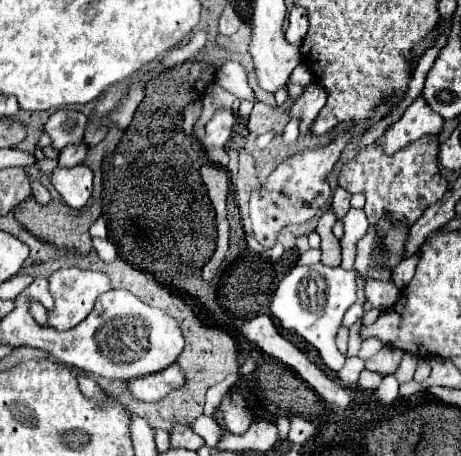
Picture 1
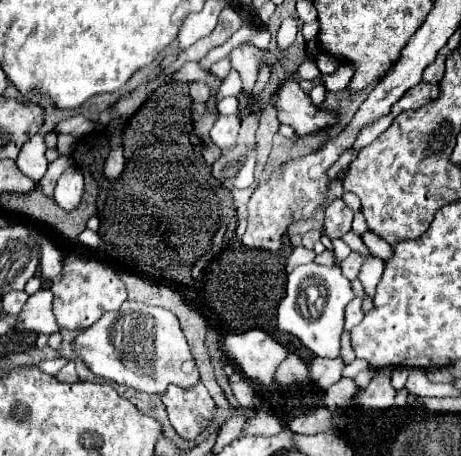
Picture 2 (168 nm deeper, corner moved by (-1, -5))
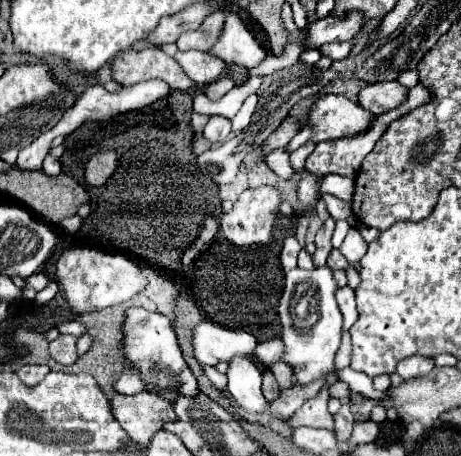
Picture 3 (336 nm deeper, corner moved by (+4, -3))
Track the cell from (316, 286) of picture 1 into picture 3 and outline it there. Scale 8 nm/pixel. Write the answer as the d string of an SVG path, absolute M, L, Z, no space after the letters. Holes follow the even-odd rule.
M328 266L302 270L294 268L284 274L284 290L278 304L278 316L282 324L282 342L286 344L284 362L296 372L296 384L308 384L324 372L334 370L334 354L342 336L342 314L336 302L338 282Z

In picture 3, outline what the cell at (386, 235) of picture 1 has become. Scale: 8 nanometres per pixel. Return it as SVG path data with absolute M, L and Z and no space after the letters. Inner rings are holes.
M332 250L332 252L330 252L330 258L328 258L328 266L330 266L332 270L336 270L336 268L340 268L340 270L348 270L350 262L340 254L340 250Z

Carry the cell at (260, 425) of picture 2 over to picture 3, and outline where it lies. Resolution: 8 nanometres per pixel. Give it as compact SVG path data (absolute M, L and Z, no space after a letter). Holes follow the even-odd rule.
M330 372L328 374L328 384L322 386L322 390L314 398L306 400L296 410L296 414L290 420L286 420L286 426L290 426L290 428L312 426L312 428L326 428L326 430L334 432L334 420L332 420L332 414L328 412L328 398L330 398L328 390L338 378L340 378L338 372Z

